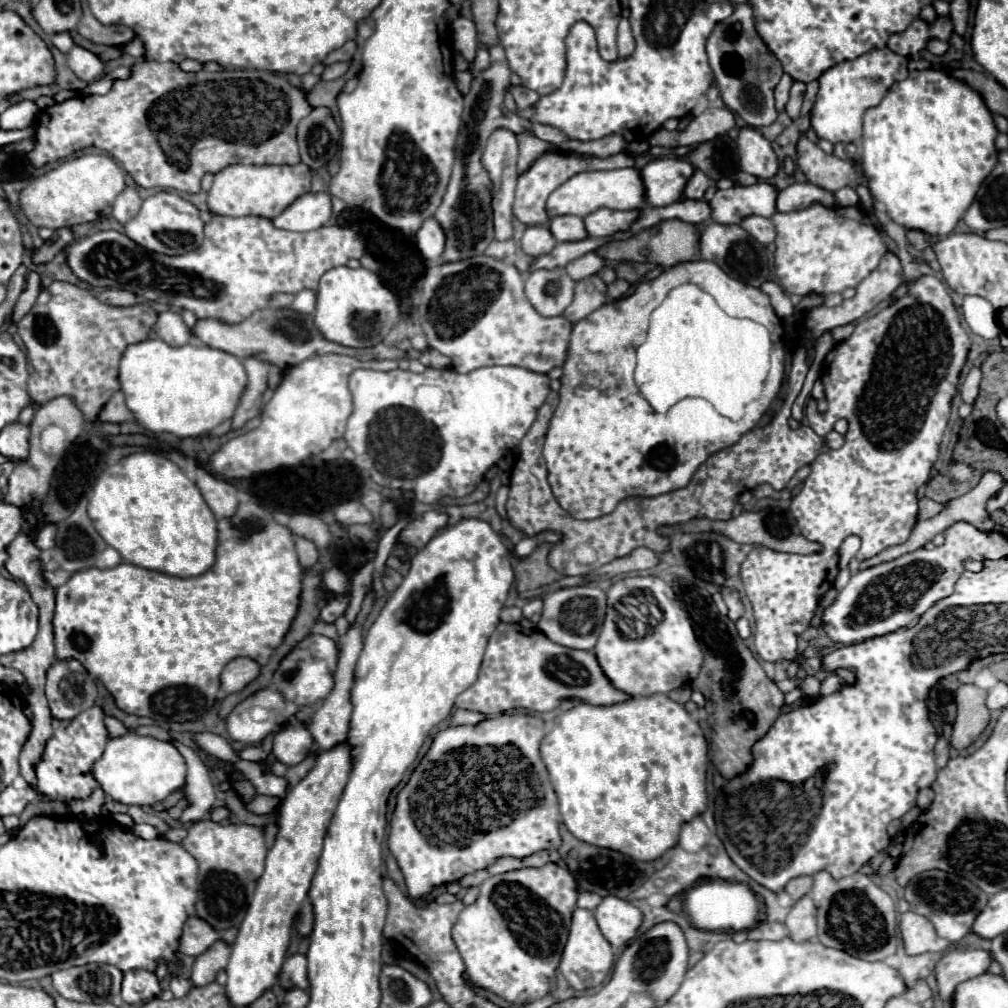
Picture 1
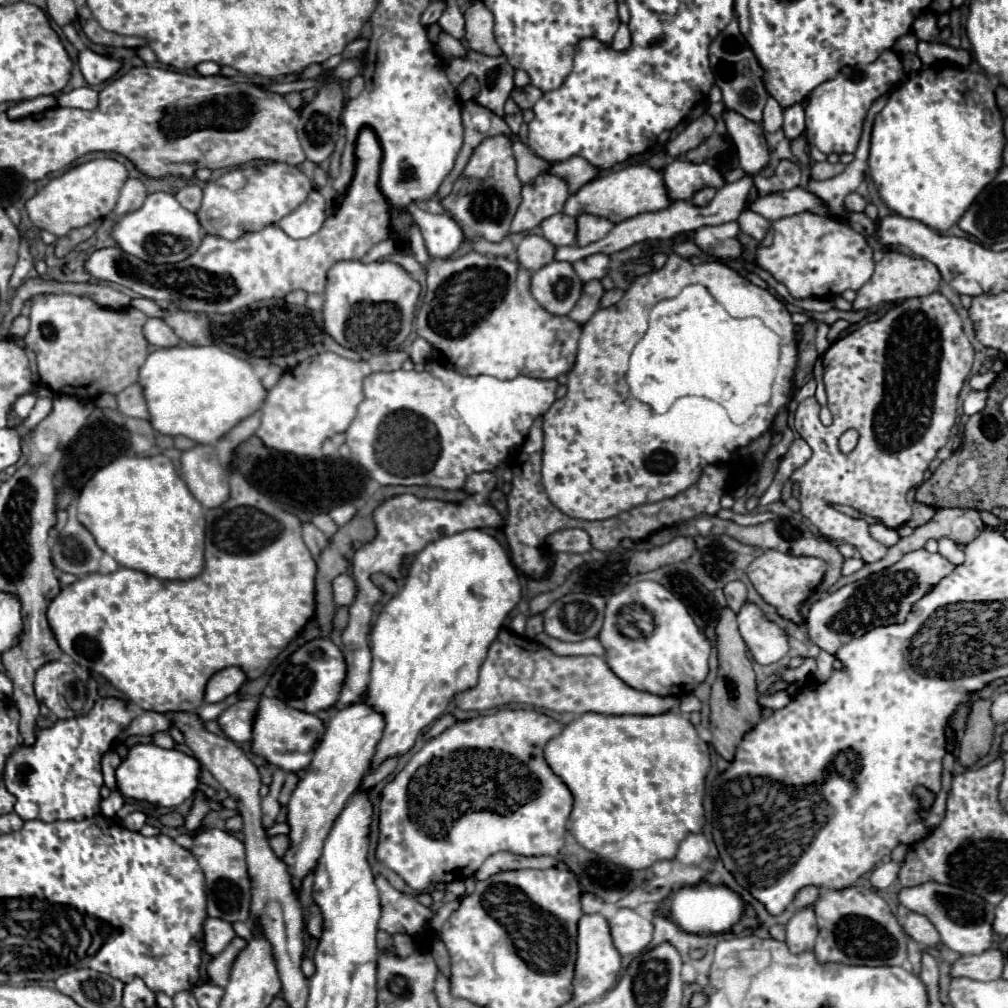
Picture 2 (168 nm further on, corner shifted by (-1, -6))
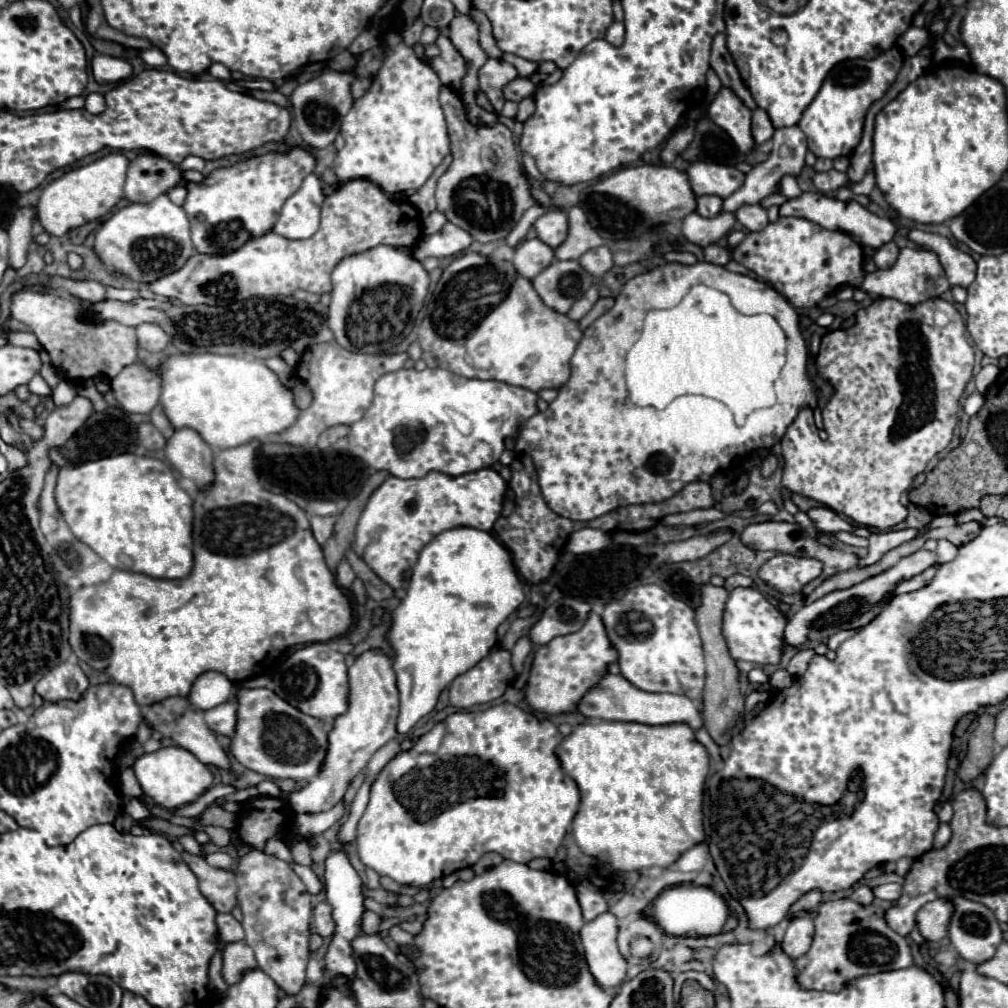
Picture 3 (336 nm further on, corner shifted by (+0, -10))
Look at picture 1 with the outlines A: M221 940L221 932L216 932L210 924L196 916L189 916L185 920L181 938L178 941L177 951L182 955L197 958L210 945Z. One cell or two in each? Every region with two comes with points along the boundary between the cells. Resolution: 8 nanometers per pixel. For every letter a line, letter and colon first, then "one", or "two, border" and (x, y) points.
A: one

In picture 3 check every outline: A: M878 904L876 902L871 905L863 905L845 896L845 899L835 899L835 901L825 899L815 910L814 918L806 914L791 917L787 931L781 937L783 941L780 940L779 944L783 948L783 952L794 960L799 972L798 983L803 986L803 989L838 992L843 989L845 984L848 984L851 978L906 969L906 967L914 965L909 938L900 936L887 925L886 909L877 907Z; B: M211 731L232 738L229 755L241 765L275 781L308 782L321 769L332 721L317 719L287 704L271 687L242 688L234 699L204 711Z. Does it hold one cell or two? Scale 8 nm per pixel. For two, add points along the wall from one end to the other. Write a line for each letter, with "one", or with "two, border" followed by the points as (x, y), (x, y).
A: two, border (814, 918), (812, 943), (801, 956), (793, 959)
B: two, border (234, 698), (237, 706), (236, 724), (232, 737)

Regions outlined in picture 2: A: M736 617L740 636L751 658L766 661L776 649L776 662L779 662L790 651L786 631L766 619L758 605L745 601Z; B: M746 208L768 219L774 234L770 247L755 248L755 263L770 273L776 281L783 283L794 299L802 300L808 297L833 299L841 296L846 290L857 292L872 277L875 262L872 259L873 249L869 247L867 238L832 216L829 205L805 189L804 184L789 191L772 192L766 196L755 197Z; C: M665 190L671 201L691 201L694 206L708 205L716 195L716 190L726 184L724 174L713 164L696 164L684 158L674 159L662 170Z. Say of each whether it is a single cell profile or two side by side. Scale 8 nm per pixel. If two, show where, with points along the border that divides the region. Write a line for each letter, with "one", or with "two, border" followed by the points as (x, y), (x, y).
A: one
B: two, border (831, 216), (805, 210), (782, 216), (771, 222)
C: two, border (716, 189), (711, 186), (703, 186), (690, 199)

